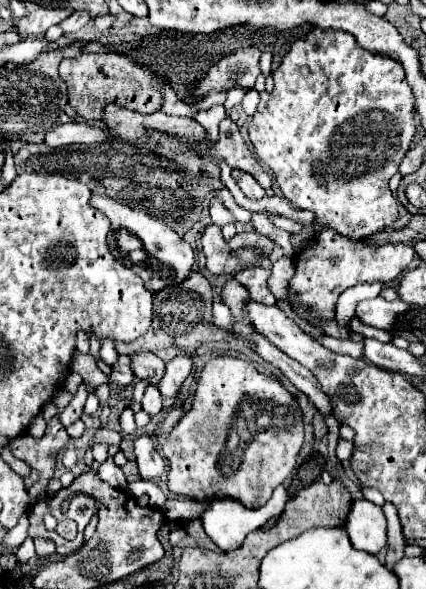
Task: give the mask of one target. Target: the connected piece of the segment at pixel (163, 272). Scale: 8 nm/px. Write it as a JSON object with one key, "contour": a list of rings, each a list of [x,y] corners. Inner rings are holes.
{"contour":[[[93,192],[93,206],[99,208],[101,212],[105,212],[105,216],[109,216],[111,220],[111,232],[107,236],[107,244],[111,248],[111,252],[115,254],[117,260],[125,262],[125,266],[133,268],[143,280],[145,284],[149,284],[149,290],[153,292],[159,292],[163,290],[165,286],[173,286],[173,284],[181,284],[187,274],[193,270],[193,264],[195,264],[195,254],[193,254],[193,248],[189,242],[185,242],[177,232],[173,232],[167,224],[151,218],[145,210],[131,210],[129,206],[123,206],[107,196],[101,196],[101,194],[95,194]],[[119,230],[127,230],[131,232],[133,236],[137,236],[141,242],[143,242],[143,250],[147,254],[147,260],[139,262],[139,264],[133,264],[127,256],[121,256],[119,252],[119,244],[117,244],[117,232]]]}

